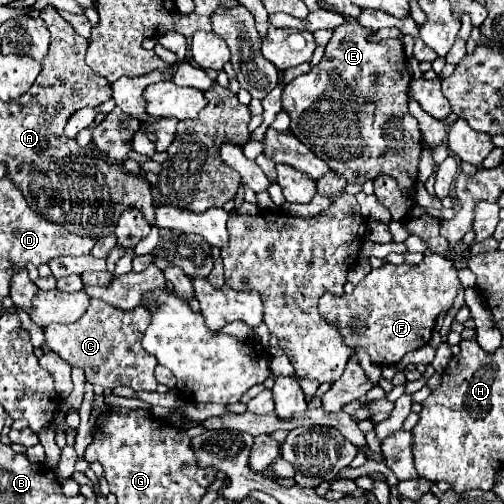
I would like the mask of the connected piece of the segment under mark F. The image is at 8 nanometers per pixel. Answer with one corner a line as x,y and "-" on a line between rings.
425,254
421,264
409,266
409,264
385,264
381,268
373,268
353,290
353,294
343,294
343,296
335,296
335,294
325,294
319,300
319,314
327,320
327,322
337,322
343,340
351,346
351,348
365,348
373,362
379,366
389,366
389,364
397,364
407,352
417,350
421,346
425,346
431,340
431,332
435,326
435,320
441,312
449,310
453,304
453,298
457,296
457,292
461,290
461,282
457,278
457,270
451,264
451,260
439,256
439,254

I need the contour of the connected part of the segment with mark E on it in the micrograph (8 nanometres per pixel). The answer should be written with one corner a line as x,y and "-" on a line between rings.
347,18
347,22
339,28
335,28
333,32
333,38
329,40
327,48
325,48
325,56
323,60
313,66
313,70
305,76
297,76
293,82
285,84
283,88
283,110
289,114
291,118
291,124
289,124
289,132
293,136
297,136
317,158
321,158
333,172
337,174
343,174
347,178
349,184
365,184
367,180
375,180
377,176
381,174
387,174
391,178
395,178
399,182
399,186
403,188
403,192
407,194
407,204
409,206
415,206
415,200
411,196
413,192
413,186
417,182
417,164
419,164
419,156
421,156
421,146
423,146
423,138
421,138
421,132
419,132
419,124
417,120
409,114
409,98
407,98
407,88
409,88
409,82
411,82
411,74
407,70
407,58
405,58
405,52
403,52
403,42
401,40
379,40
379,42
371,42
369,36
373,32
369,28
363,28
355,18

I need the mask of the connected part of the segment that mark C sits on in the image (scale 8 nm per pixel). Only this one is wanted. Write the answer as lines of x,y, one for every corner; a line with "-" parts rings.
93,298
83,318
75,324
49,324
45,328
45,344
71,366
83,368
87,382
91,384
111,390
117,386
129,386
135,392
155,392
157,380
153,370
157,360
147,356
141,346
147,324
147,312
143,312
139,306
133,310
121,310
99,298

